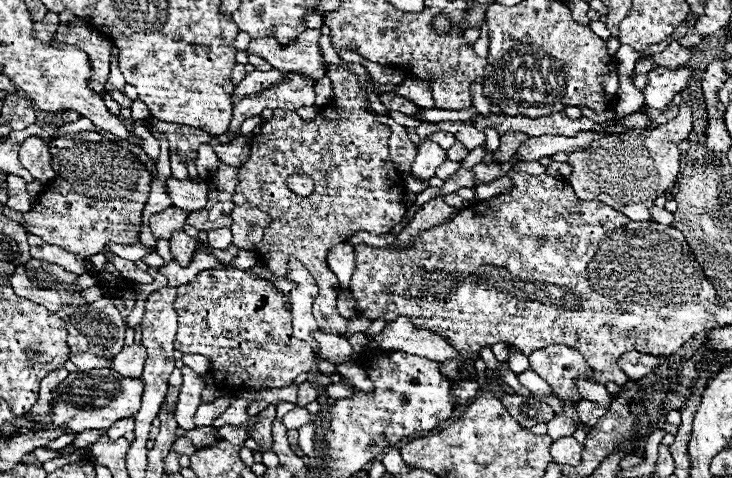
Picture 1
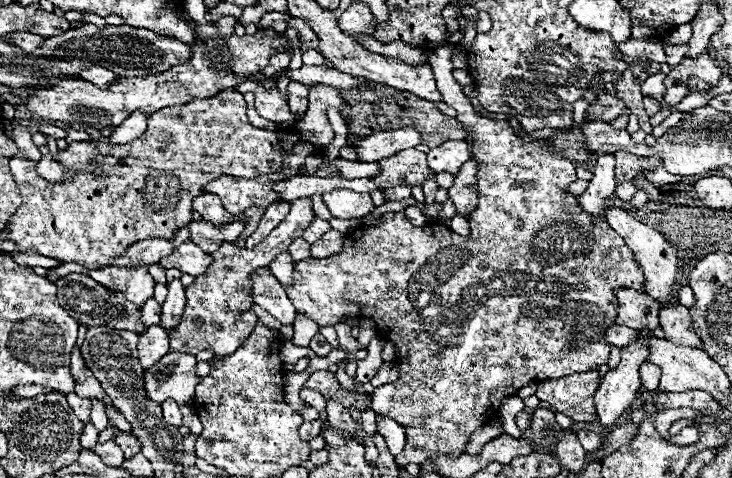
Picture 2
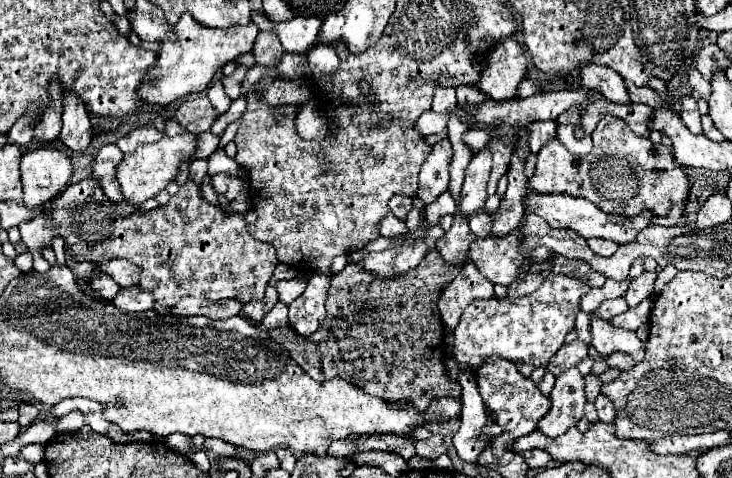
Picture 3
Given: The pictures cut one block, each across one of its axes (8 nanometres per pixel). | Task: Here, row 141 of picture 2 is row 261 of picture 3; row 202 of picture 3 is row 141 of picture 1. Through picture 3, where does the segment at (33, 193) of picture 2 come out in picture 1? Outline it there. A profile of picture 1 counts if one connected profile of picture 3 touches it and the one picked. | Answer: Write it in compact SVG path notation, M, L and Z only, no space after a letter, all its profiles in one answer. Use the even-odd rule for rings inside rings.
M156 118L148 120L148 130L164 134L164 138L168 140L170 152L176 152L184 164L196 162L198 148L212 140L212 136L204 134L202 130L194 130L190 126L170 126L168 122L162 122ZM78 132L78 134L62 134L50 142L52 168L56 170L56 178L48 182L42 194L36 198L30 212L21 213L11 210L3 204L3 214L24 226L28 234L40 236L46 244L54 244L72 252L76 256L88 258L104 250L108 242L116 244L136 244L142 232L142 210L150 196L152 174L146 166L128 150L112 144L112 140L96 134L96 132Z

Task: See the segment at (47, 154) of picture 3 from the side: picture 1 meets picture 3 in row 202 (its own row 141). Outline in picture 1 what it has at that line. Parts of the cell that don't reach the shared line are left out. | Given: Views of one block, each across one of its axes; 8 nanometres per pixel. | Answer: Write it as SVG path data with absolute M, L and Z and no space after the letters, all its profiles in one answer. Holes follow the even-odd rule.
M28 136L24 140L24 148L20 148L20 162L34 176L34 180L42 184L50 182L56 176L50 166L48 144L40 136Z

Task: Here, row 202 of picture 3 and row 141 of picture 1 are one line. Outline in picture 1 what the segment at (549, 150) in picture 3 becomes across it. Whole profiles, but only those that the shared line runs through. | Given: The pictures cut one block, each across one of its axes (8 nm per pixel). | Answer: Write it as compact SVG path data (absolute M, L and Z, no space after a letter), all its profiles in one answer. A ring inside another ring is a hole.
M680 104L678 116L662 126L656 126L652 130L648 130L646 134L640 132L626 132L626 134L610 134L610 136L602 136L600 140L592 142L586 150L568 154L568 164L572 166L572 176L568 178L568 184L574 186L574 192L578 198L582 200L598 200L602 204L612 206L614 210L618 210L620 214L628 216L630 220L640 220L640 222L650 222L650 206L654 204L654 200L658 196L664 196L666 190L670 186L674 186L674 178L680 170L680 150L676 148L676 144L680 140L686 140L688 134L692 130L692 112L686 104Z

